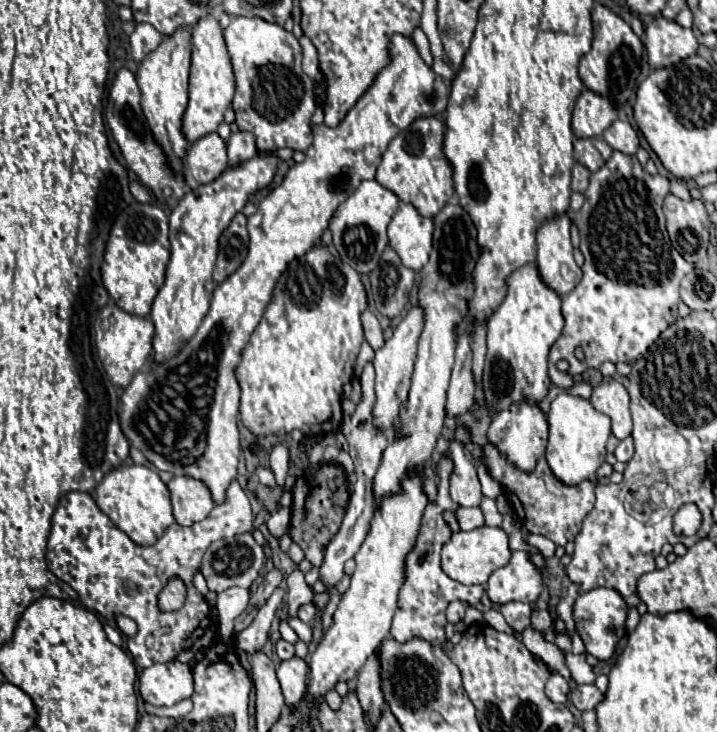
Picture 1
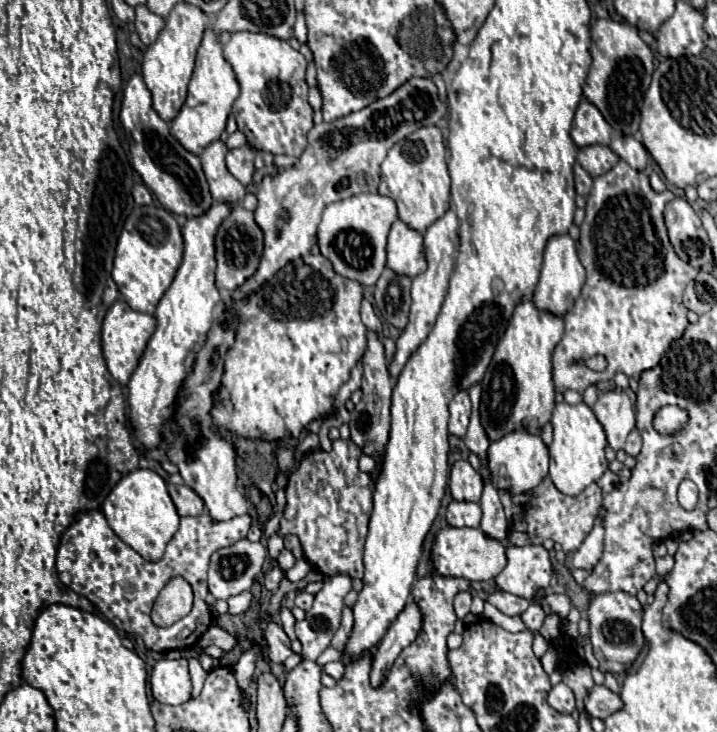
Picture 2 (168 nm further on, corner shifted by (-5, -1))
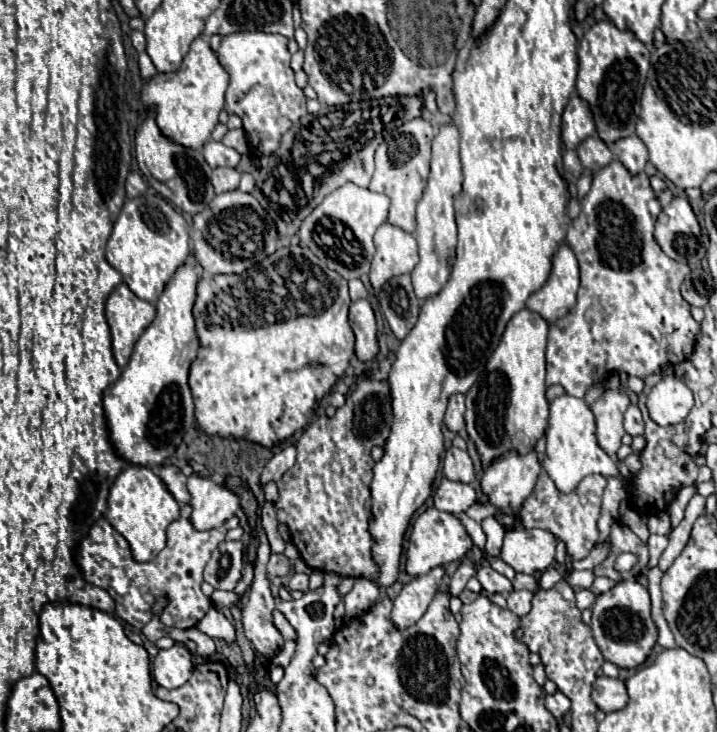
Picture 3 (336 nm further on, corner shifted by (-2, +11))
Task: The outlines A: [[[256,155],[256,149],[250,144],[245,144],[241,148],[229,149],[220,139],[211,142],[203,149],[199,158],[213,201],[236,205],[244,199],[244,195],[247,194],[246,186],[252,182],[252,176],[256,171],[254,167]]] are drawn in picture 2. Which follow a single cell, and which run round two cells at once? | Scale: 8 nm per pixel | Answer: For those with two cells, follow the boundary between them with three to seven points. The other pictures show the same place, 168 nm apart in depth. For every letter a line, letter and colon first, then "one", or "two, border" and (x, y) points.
A: two, border (229, 149), (225, 155), (227, 170), (245, 187)

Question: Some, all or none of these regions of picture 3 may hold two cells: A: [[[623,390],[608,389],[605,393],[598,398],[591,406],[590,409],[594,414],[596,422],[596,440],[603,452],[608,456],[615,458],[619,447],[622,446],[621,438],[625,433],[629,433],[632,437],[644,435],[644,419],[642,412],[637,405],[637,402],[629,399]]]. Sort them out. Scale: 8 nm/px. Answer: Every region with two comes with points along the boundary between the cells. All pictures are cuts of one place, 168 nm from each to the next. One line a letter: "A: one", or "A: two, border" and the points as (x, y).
A: two, border (632, 401), (623, 414), (623, 429), (626, 432)

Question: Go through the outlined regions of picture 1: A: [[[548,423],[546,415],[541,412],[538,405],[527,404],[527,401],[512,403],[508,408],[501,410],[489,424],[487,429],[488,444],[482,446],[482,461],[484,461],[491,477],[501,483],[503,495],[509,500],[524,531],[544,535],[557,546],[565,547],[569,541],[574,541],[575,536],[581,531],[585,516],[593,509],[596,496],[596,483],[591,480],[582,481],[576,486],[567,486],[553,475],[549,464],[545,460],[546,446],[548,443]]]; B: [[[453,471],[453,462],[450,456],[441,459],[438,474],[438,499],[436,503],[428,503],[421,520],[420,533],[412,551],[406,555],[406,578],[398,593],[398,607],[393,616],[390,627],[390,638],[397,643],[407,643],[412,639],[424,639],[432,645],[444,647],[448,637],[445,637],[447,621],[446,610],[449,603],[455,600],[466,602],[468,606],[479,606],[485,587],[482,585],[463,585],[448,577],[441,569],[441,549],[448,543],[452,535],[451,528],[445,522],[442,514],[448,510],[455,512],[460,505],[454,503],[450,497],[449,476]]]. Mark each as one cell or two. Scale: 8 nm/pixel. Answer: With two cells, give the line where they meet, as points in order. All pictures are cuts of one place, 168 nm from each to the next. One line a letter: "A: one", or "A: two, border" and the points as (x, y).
A: two, border (488, 444), (510, 463), (526, 472), (532, 471), (537, 461), (543, 458)
B: one

